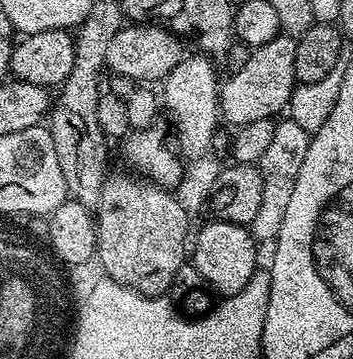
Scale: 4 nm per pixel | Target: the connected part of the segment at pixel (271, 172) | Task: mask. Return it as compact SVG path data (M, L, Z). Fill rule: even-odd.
M293 120L278 122L272 136L268 140L268 148L264 148L264 156L256 163L262 177L263 191L260 192L260 208L256 211L256 220L249 224L249 231L259 243L269 243L277 238L280 223L284 221L284 211L288 209L288 200L292 197L292 188L296 184L296 176L300 172L300 164L304 164L304 152L308 152L311 131L300 128Z

